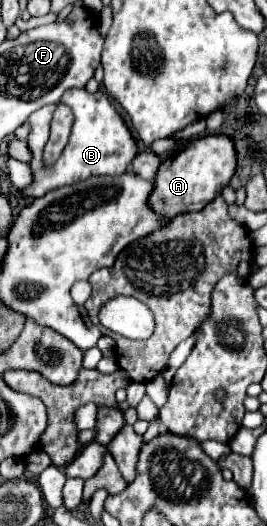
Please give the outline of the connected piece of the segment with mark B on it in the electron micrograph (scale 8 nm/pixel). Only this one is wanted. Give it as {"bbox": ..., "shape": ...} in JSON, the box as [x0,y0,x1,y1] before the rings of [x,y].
{"bbox":[19,88,137,200],"shape":[[[85,88],[69,90],[69,92],[65,92],[61,104],[71,108],[71,112],[75,116],[75,122],[73,122],[73,128],[71,128],[69,142],[63,148],[63,152],[61,152],[61,156],[59,156],[59,160],[55,162],[53,168],[43,168],[41,154],[43,154],[43,146],[49,140],[49,126],[51,126],[53,112],[55,112],[57,106],[45,106],[39,112],[33,112],[29,116],[31,132],[27,136],[27,146],[29,146],[31,156],[33,156],[29,166],[31,166],[31,172],[33,172],[35,180],[27,188],[19,190],[19,194],[23,198],[33,198],[35,200],[39,196],[45,196],[45,192],[51,192],[59,186],[75,184],[75,182],[91,178],[91,176],[119,176],[119,174],[127,172],[131,160],[137,154],[135,138],[131,136],[129,128],[125,126],[123,118],[113,108],[113,104],[111,104],[111,100],[105,92],[99,90],[95,94],[89,94]]]}

